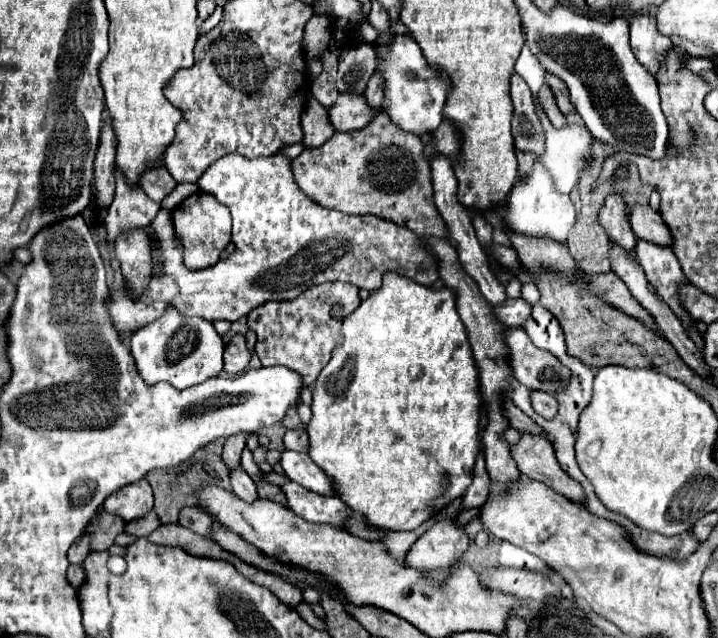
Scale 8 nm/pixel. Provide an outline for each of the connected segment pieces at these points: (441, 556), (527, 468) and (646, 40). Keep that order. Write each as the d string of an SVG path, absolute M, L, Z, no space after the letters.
M454 519L438 521L428 533L424 533L410 549L408 565L418 565L422 571L434 571L438 567L450 567L468 549L468 537L462 527L456 527Z
M522 433L520 441L516 445L512 445L510 453L518 465L520 475L536 479L572 501L582 501L584 493L582 493L580 483L572 481L572 477L568 477L560 469L556 457L552 453L552 443L548 439L544 439L540 435Z
M634 13L630 17L630 47L652 75L660 71L668 51L674 49L672 41L656 29L656 21L650 13Z

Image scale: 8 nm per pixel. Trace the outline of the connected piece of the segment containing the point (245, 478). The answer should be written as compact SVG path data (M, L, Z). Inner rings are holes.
M236 465L232 469L228 469L228 475L230 475L230 485L232 485L232 491L244 499L244 501L252 501L258 497L258 491L256 491L256 483L250 479L250 475L244 471L242 465Z

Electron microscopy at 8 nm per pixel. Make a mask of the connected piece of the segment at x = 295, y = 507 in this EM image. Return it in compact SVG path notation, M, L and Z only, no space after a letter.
M292 481L280 485L280 489L286 495L286 507L306 521L332 523L336 527L342 527L344 519L348 517L348 507L338 497L306 491L302 485L296 485Z

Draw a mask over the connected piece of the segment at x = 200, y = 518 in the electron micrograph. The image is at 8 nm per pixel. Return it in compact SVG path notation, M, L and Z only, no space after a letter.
M184 507L180 511L180 521L178 521L182 527L198 533L198 535L210 535L212 531L212 517L208 513L204 513L204 509L198 509L198 507Z

